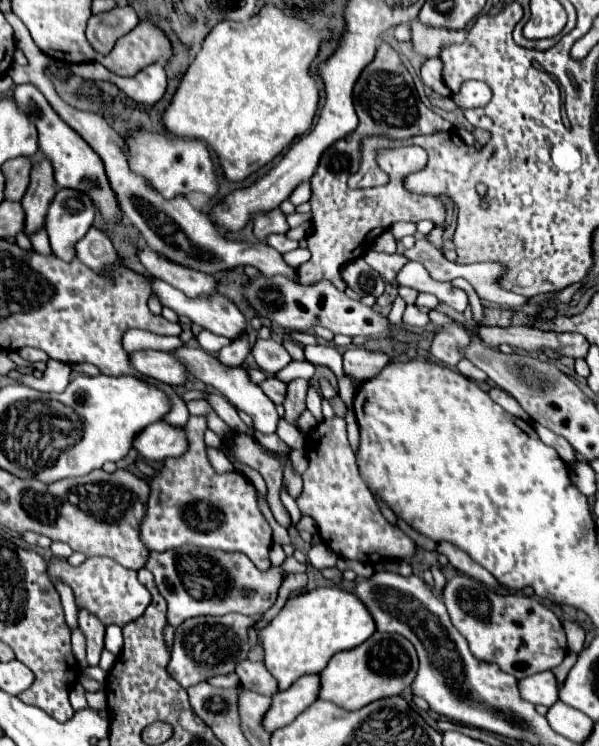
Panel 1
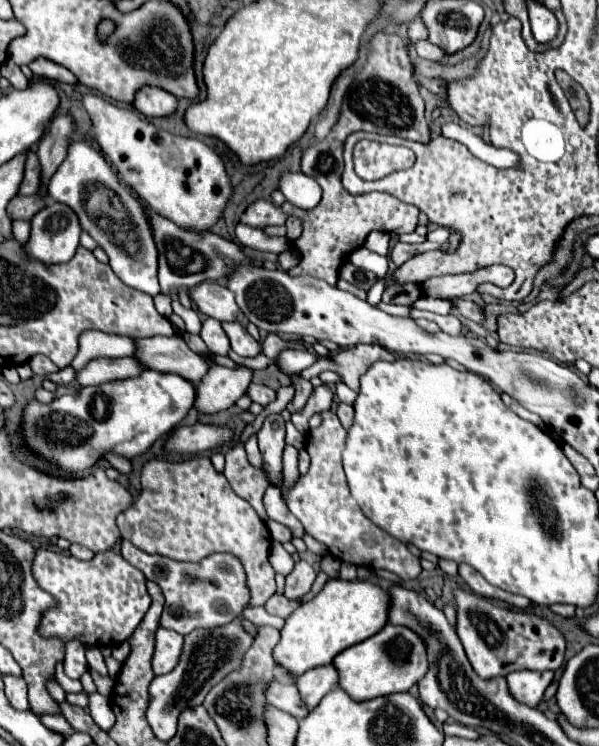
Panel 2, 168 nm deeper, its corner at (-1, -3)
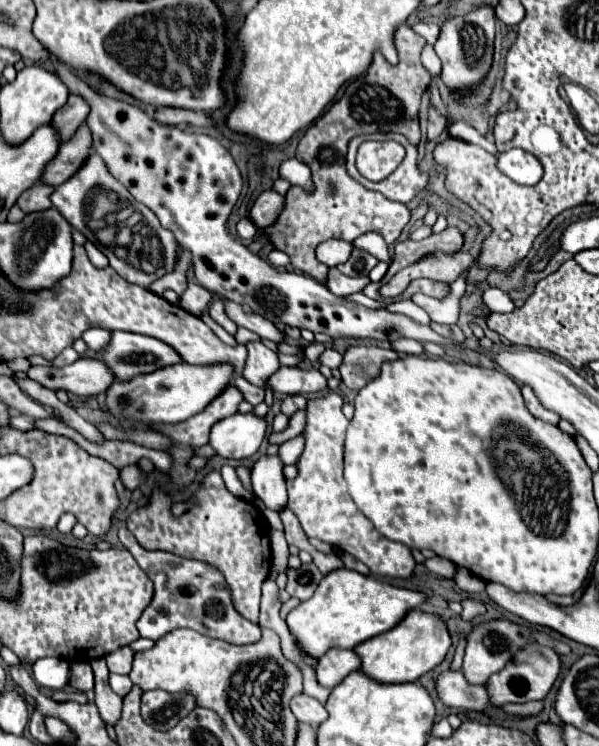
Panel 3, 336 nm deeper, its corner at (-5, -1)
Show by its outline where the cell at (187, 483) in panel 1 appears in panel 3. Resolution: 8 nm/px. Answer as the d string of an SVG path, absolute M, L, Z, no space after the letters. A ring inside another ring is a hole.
M211 472L201 488L197 490L199 506L187 510L179 518L171 514L171 496L155 490L149 504L145 508L135 510L127 518L127 528L137 538L137 542L147 550L165 550L177 554L181 558L201 560L217 570L221 570L233 606L243 618L249 622L259 620L259 600L261 600L261 584L269 576L271 566L271 546L269 546L269 524L265 516L253 506L253 502L245 502L235 498L223 484L219 472Z

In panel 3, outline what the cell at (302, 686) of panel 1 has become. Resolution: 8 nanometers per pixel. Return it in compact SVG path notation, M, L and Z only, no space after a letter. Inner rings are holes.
M329 650L323 654L317 664L317 680L321 686L333 688L337 686L347 674L359 670L361 658L357 658L355 650Z

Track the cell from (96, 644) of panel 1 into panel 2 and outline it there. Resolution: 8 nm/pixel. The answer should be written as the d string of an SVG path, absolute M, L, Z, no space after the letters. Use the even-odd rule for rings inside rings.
M87 646L85 652L87 652L87 663L89 668L93 668L93 670L97 670L99 674L105 676L105 674L107 674L107 668L105 668L105 660L103 660L101 650L99 650L99 648L93 648L93 646Z

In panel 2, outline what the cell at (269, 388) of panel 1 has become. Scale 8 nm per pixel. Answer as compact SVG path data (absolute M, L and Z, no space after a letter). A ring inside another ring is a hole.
M249 384L247 392L249 392L251 400L261 404L261 406L267 406L277 398L277 392L273 388L269 388L269 386L263 386L263 384Z

